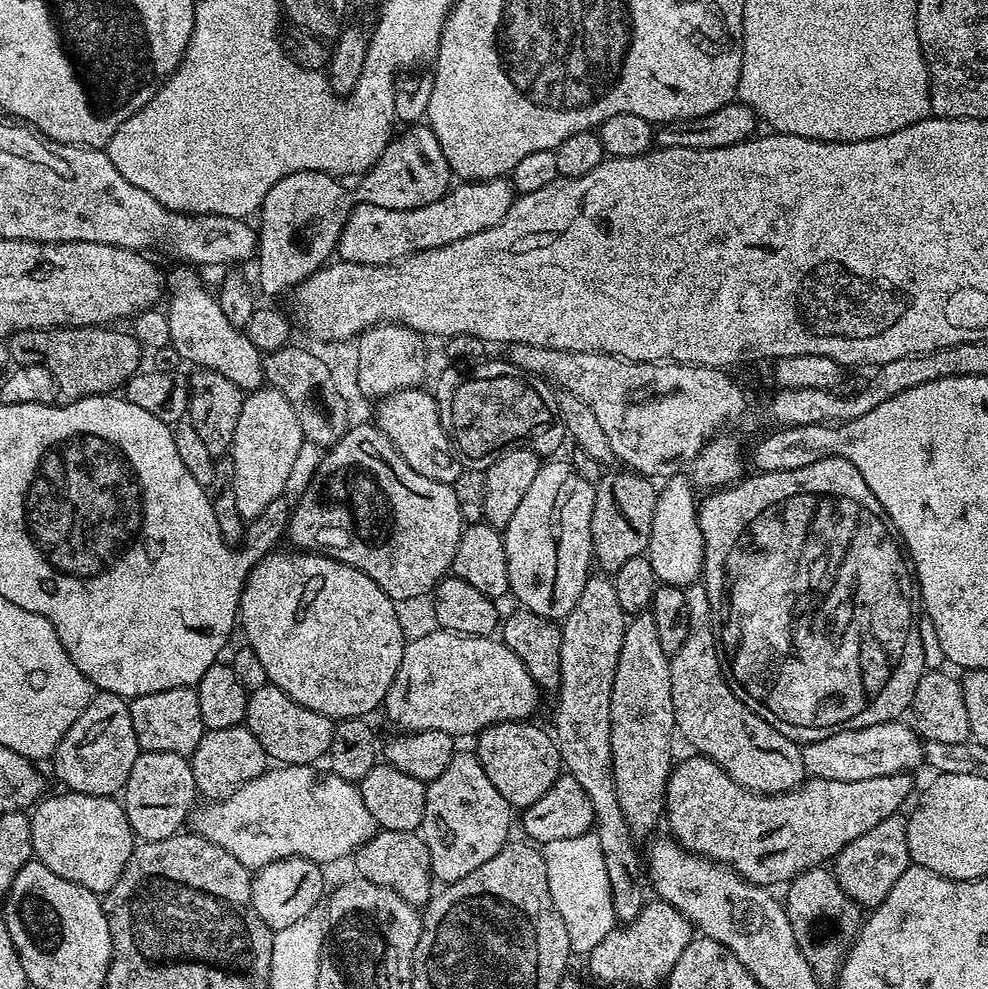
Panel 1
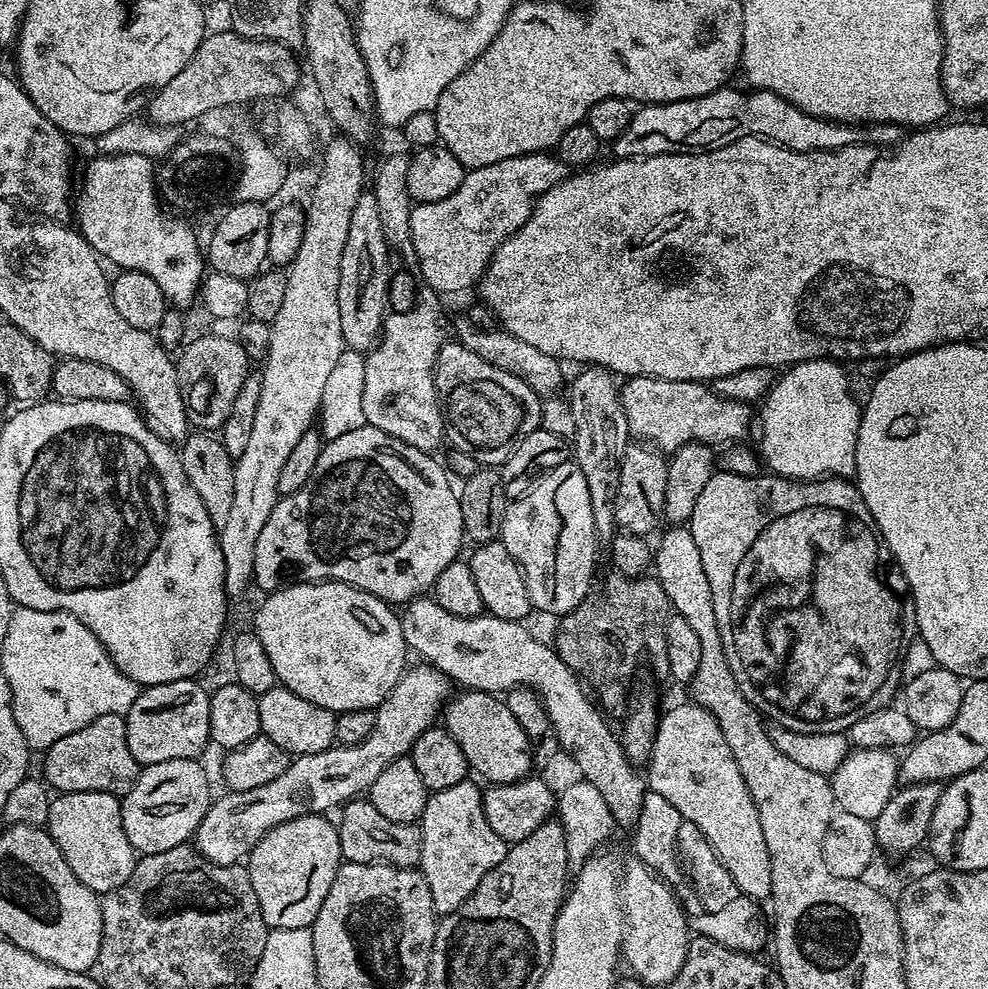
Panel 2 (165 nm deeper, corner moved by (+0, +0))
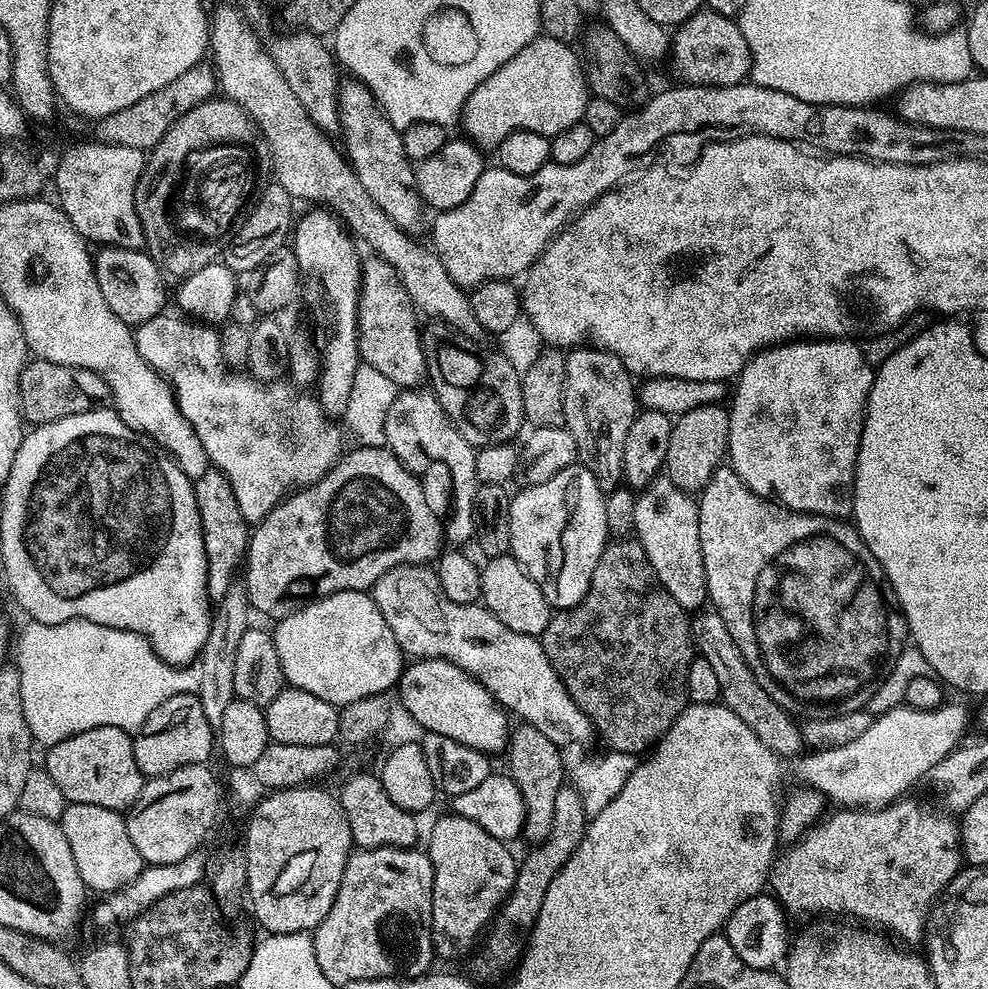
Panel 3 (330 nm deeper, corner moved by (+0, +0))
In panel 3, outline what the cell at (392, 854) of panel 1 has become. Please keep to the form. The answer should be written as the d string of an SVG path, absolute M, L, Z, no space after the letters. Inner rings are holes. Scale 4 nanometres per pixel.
M360 772L352 776L338 789L340 805L346 814L346 822L350 822L352 843L361 848L415 848L420 836L420 824L415 815L402 806L398 806L386 794L379 775Z

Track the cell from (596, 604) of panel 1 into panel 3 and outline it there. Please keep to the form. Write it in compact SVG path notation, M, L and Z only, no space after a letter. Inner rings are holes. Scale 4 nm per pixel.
M576 346L565 355L565 406L563 427L574 438L576 455L601 488L611 490L621 483L623 477L623 447L630 424L638 413L638 388L628 367L613 352L599 346Z

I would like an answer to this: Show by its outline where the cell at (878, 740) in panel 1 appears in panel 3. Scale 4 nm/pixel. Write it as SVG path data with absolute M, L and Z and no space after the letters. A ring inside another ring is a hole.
M700 610L691 617L690 627L699 655L706 662L710 662L714 675L718 677L720 700L723 704L734 710L734 714L738 714L738 718L742 718L742 722L746 722L746 726L750 726L750 730L754 730L754 734L758 734L758 738L762 738L764 745L776 756L799 757L806 748L800 724L792 721L795 719L780 705L779 699L765 685L758 682L750 666L742 658L736 640L730 638L726 622L722 622L722 618L715 610Z

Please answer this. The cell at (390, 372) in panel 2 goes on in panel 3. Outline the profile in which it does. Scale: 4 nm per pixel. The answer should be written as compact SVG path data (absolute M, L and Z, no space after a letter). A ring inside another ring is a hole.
M397 391L385 418L385 442L401 462L420 478L430 510L442 521L442 536L449 545L464 546L476 535L475 504L477 449L462 438L431 391Z

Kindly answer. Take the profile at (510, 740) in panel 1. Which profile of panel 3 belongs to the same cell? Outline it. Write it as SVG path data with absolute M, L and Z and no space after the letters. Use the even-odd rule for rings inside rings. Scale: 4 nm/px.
M416 658L400 673L398 693L404 708L421 724L424 732L446 734L479 752L503 753L510 739L510 716L500 707L486 686L479 684L466 670L449 660Z

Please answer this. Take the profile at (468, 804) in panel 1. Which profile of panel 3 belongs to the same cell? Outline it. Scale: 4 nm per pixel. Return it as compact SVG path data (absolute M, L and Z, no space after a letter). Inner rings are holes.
M455 814L447 815L433 826L432 837L428 840L426 851L434 866L432 946L439 959L441 956L444 960L456 960L459 956L467 957L477 947L482 933L496 919L500 905L512 892L518 871L518 860L512 857L512 852L508 849L511 847L505 841L486 834L486 830L478 826L478 822L470 822L470 818L462 818Z

